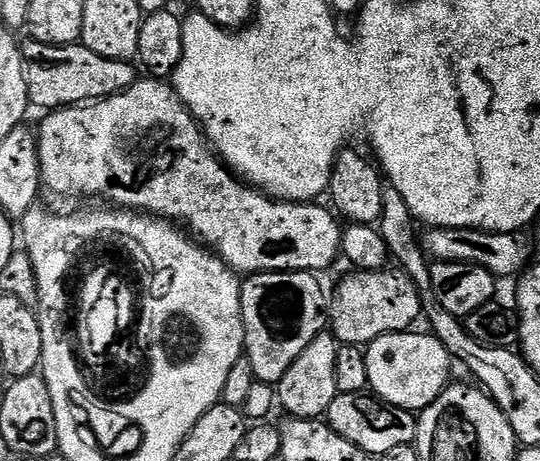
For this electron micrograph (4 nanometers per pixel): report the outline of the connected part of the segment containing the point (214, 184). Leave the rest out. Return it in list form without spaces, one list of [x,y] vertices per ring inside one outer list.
[[[142,77],[135,78],[134,84],[131,85],[128,89],[124,89],[118,95],[113,95],[112,97],[108,97],[107,99],[99,99],[93,103],[88,103],[85,105],[79,105],[77,107],[60,107],[49,112],[50,115],[46,120],[43,121],[42,124],[37,124],[36,134],[38,137],[38,156],[40,157],[40,169],[42,170],[42,185],[43,188],[48,192],[51,191],[54,195],[63,195],[66,199],[82,199],[85,195],[103,195],[104,198],[107,199],[107,204],[117,205],[122,209],[137,209],[142,213],[149,213],[154,217],[161,217],[163,219],[169,219],[171,221],[177,221],[183,228],[186,228],[189,231],[189,234],[193,236],[195,240],[201,241],[209,250],[213,251],[215,255],[218,256],[219,259],[223,259],[235,273],[241,273],[243,276],[249,277],[251,275],[256,275],[264,271],[309,271],[311,273],[323,273],[322,271],[326,271],[330,266],[333,265],[334,262],[339,262],[341,253],[342,253],[342,232],[344,230],[343,224],[339,222],[336,218],[335,212],[331,210],[329,206],[326,207],[318,207],[317,202],[313,203],[283,203],[281,201],[275,201],[270,198],[269,195],[263,193],[259,188],[250,186],[249,183],[243,181],[239,176],[235,175],[233,171],[230,170],[229,167],[226,166],[225,163],[222,162],[221,159],[218,158],[215,148],[212,146],[209,139],[206,137],[205,131],[202,129],[201,123],[195,119],[194,115],[191,113],[189,109],[184,105],[184,101],[180,96],[174,94],[174,88],[171,86],[169,82],[163,81],[158,77],[145,77],[146,79],[142,79]]]

